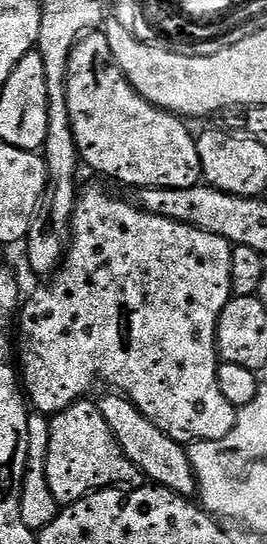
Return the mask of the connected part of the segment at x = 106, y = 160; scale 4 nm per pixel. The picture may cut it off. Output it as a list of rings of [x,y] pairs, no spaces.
[[[92,31],[81,36],[72,48],[68,64],[66,99],[70,103],[70,123],[74,131],[76,149],[80,160],[96,173],[105,173],[112,181],[133,185],[133,190],[142,189],[189,189],[201,184],[202,174],[196,137],[187,129],[185,122],[175,113],[168,113],[150,104],[126,79],[110,51],[108,37],[103,31]]]

